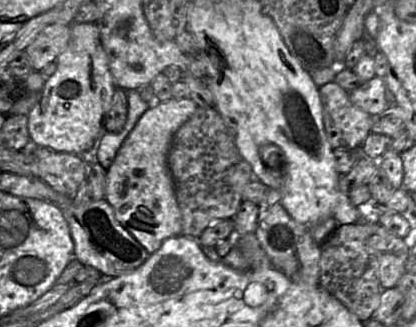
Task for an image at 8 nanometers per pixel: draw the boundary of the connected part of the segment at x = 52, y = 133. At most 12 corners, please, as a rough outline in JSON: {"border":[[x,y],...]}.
{"border":[[97,23],[70,26],[27,115],[33,146],[83,155],[116,85]]}

